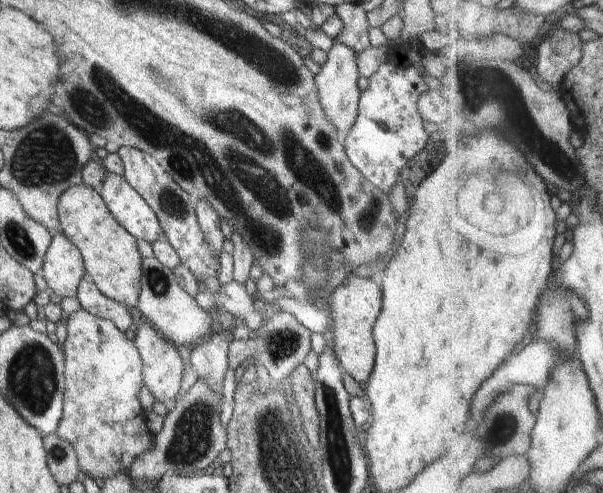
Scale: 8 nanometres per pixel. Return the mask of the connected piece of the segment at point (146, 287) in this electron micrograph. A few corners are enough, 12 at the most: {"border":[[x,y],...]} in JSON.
{"border":[[155,257],[141,260],[136,306],[175,346],[213,332],[212,312]]}

